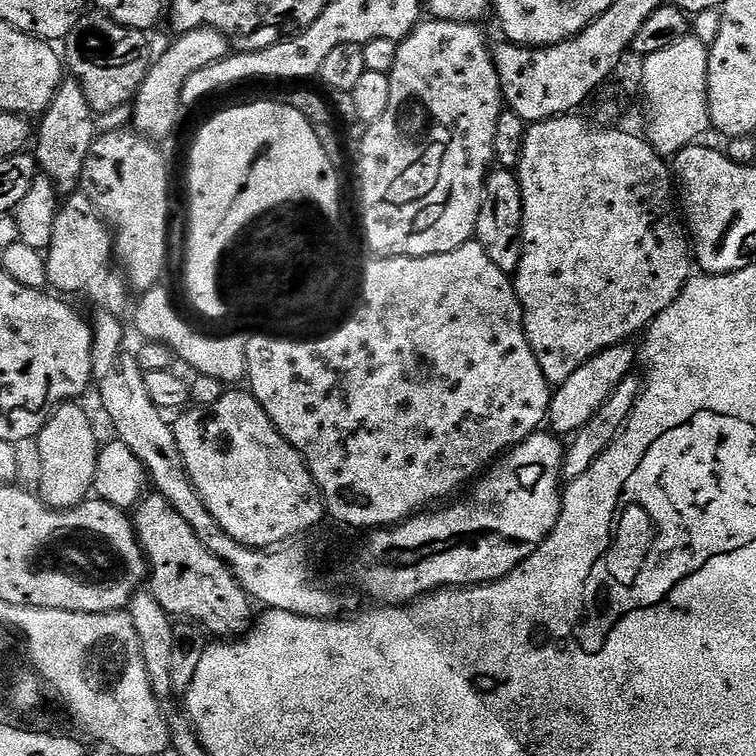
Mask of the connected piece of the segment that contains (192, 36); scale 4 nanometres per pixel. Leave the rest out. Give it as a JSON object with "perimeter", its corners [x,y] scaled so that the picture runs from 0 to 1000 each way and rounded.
{"perimeter":[[[263,37],[237,44],[229,52],[225,66],[220,66],[220,71],[214,71],[214,77],[200,81],[188,114],[180,120],[177,136],[173,139],[173,163],[177,165],[179,173],[206,188],[212,188],[216,180],[225,179],[228,168],[233,164],[233,152],[241,148],[238,120],[246,103],[251,103],[251,98],[267,93],[267,87],[278,87],[303,73],[302,52],[288,40]]]}

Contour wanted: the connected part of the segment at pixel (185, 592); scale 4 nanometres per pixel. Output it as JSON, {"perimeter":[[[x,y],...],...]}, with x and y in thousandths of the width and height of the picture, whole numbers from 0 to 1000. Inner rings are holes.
{"perimeter":[[[210,652],[192,655],[180,669],[175,680],[180,709],[185,724],[190,729],[197,750],[197,771],[201,790],[220,807],[224,815],[239,821],[253,823],[259,831],[269,833],[280,844],[316,844],[328,835],[335,824],[335,795],[320,780],[320,775],[304,759],[302,750],[291,739],[278,733],[272,722],[258,710],[245,688],[237,684],[235,677]]]}

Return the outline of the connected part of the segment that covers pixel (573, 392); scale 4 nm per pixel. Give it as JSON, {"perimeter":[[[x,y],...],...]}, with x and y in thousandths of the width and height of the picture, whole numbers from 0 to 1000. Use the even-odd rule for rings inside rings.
{"perimeter":[[[829,454],[817,455],[782,471],[746,508],[734,515],[725,540],[725,561],[734,575],[761,575],[796,540],[802,528],[816,515],[817,507],[835,496],[836,484],[844,476],[843,462],[836,458]]]}

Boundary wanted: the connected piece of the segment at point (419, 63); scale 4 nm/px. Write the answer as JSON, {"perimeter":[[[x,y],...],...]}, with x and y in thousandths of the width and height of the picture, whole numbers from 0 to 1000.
{"perimeter":[[[562,25],[537,52],[526,57],[526,77],[521,77],[521,93],[513,97],[516,103],[516,136],[493,164],[485,165],[481,187],[476,190],[476,275],[481,279],[481,317],[503,341],[515,339],[573,339],[606,331],[606,325],[620,321],[628,313],[632,283],[640,266],[640,242],[652,221],[653,177],[659,156],[669,147],[667,120],[659,103],[656,83],[651,81],[652,65],[646,63],[646,53],[635,38],[634,30],[607,32],[589,26]]]}

